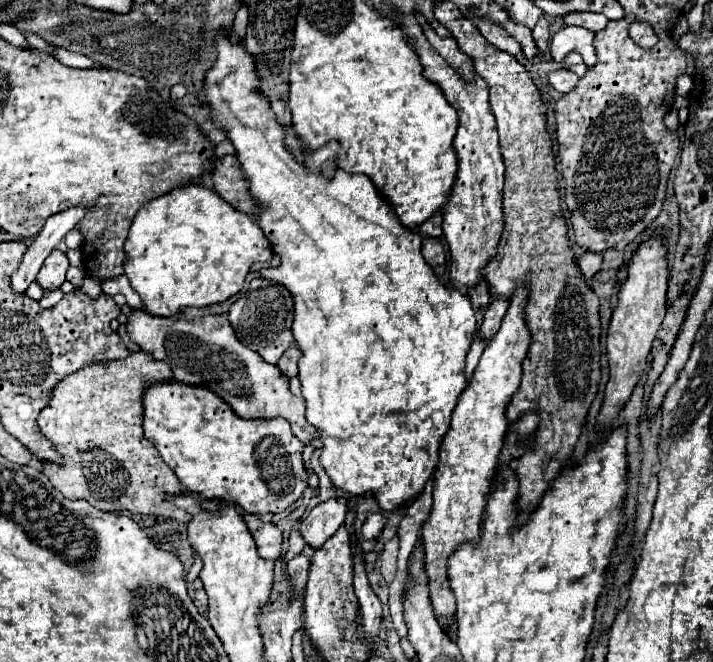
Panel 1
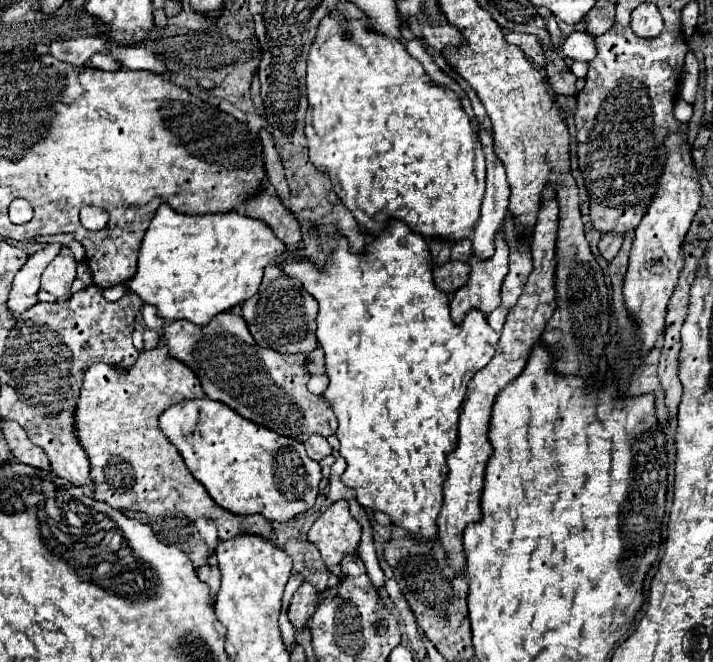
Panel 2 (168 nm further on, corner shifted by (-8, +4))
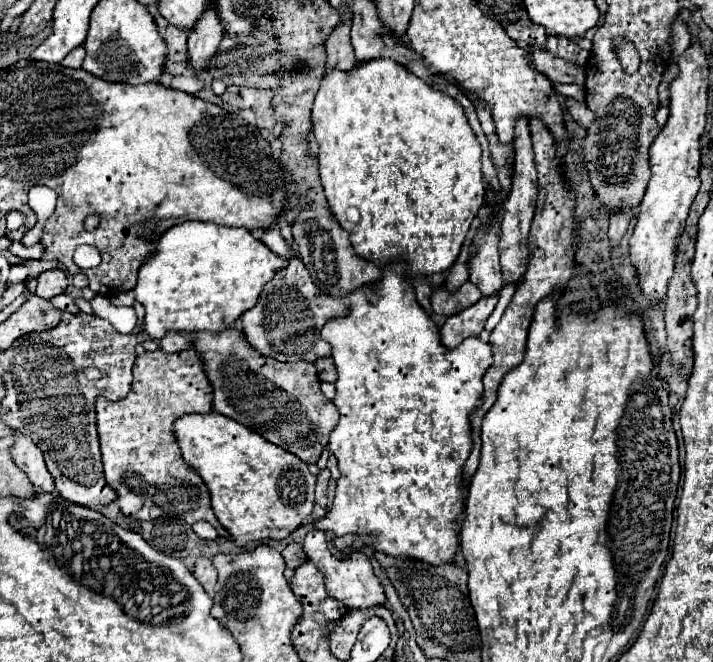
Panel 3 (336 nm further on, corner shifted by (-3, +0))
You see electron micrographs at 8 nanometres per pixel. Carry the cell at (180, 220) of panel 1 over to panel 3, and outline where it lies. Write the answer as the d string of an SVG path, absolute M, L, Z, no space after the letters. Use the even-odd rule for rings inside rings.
M181 222L165 230L155 240L155 250L141 264L133 292L135 300L145 306L145 330L153 340L163 338L169 330L219 332L229 328L245 310L253 308L263 286L285 266L287 260L275 256L275 252L271 252L261 240L255 240L249 230L203 222Z

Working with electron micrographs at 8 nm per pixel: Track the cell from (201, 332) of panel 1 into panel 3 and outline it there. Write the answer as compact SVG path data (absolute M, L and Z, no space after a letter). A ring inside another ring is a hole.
M225 328L221 332L191 334L193 350L203 362L205 376L213 386L213 410L237 420L269 442L293 452L303 462L317 462L329 434L339 422L337 406L319 390L319 378L311 362L285 364L261 356L247 344L243 332Z

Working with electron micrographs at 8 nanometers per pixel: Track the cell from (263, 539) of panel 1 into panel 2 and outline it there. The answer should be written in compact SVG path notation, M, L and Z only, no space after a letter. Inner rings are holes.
M166 346L140 352L138 362L128 370L116 370L104 362L92 364L84 374L74 418L78 438L92 464L94 498L120 512L136 510L148 516L164 516L178 510L190 520L210 518L218 526L220 540L232 540L240 534L274 540L274 530L264 516L236 516L220 508L188 472L176 446L158 428L158 418L166 408L204 396L198 376L180 360L168 356Z

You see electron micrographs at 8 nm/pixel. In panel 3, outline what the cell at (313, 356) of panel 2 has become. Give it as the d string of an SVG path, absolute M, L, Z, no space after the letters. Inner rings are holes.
M319 358L315 362L315 368L317 368L319 380L323 380L323 382L335 382L335 364L333 364L331 358Z

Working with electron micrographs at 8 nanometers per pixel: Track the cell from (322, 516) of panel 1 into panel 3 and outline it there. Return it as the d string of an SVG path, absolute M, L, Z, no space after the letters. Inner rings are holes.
M317 528L307 532L303 548L305 548L307 558L323 572L327 592L331 592L331 596L335 596L335 600L341 600L347 608L369 608L369 606L377 606L377 604L385 602L383 586L379 584L377 576L373 574L371 562L363 552L355 550L345 558L337 558L335 554L329 552L327 534L323 530L317 530Z

